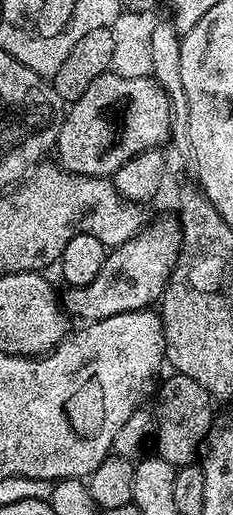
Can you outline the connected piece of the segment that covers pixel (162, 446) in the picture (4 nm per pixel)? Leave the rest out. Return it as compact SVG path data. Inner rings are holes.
M177 373L171 376L171 379L163 378L156 391L156 451L164 461L168 461L177 469L186 467L199 458L206 442L206 434L214 426L216 416L214 403L210 400L213 399L211 392L207 391L204 385L200 385L192 377L184 377Z

